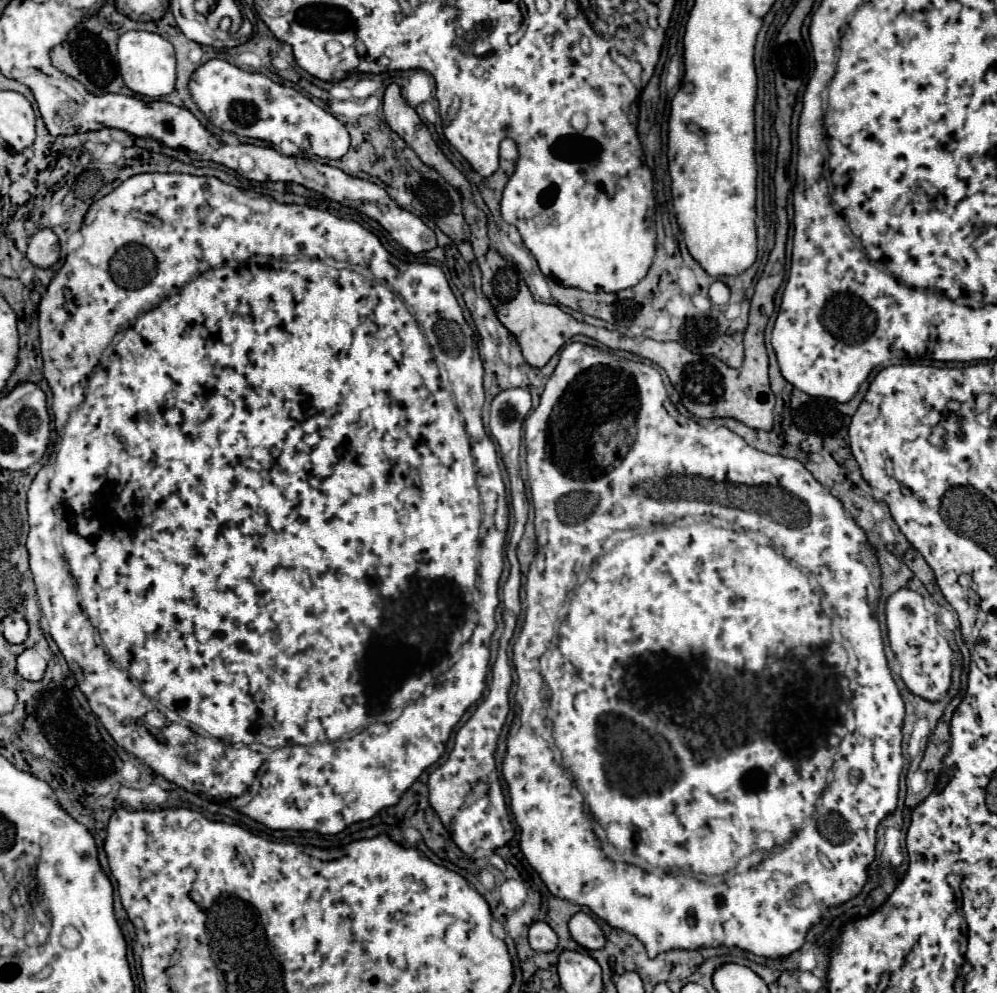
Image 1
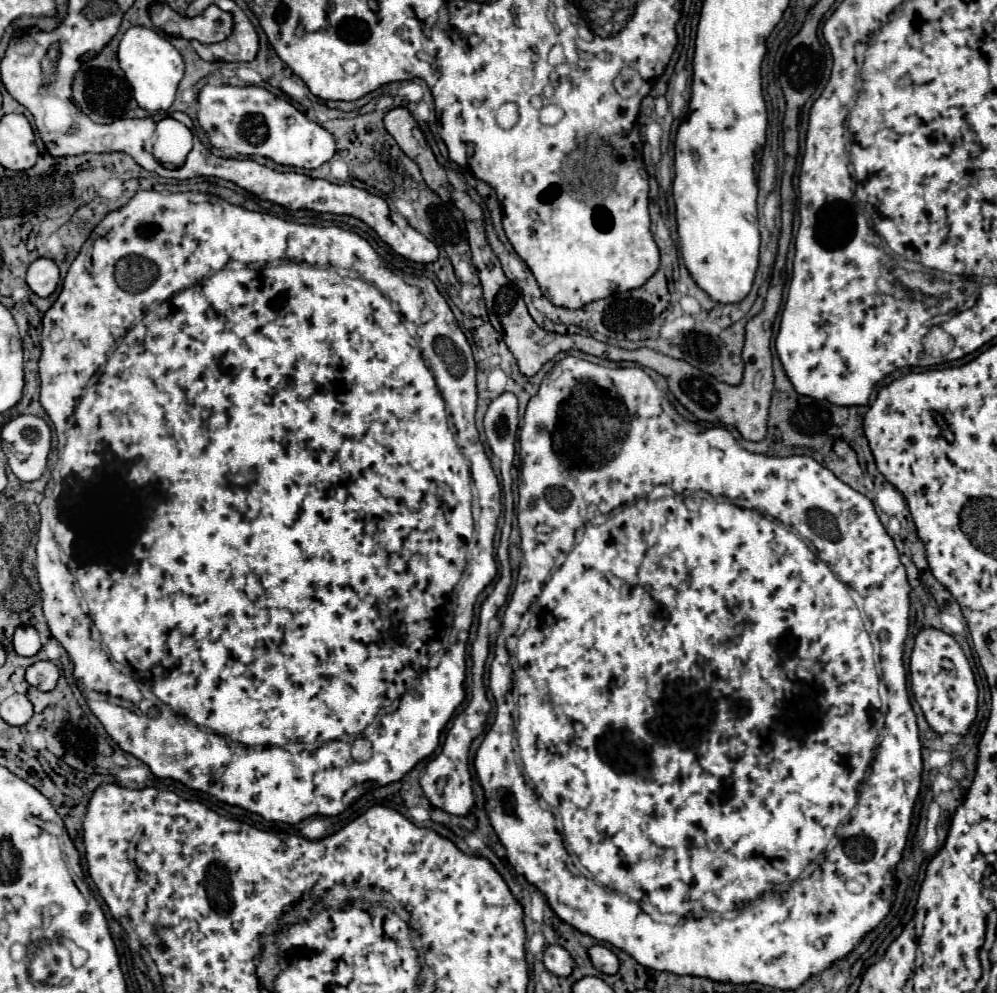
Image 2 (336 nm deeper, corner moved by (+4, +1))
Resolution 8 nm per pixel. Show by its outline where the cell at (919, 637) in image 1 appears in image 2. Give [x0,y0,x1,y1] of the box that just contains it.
[910,628,978,736]

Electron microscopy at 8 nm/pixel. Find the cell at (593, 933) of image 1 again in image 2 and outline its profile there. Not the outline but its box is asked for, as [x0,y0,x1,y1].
[590,944,620,976]

